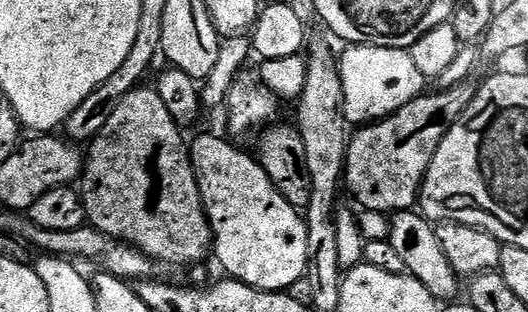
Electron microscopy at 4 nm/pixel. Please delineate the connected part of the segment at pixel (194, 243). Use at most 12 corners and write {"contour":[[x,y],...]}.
{"contour":[[155,88],[86,150],[89,224],[157,263],[213,249],[191,150]]}

